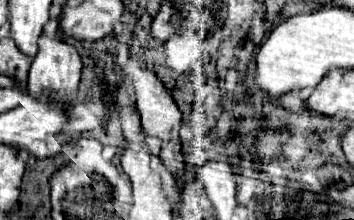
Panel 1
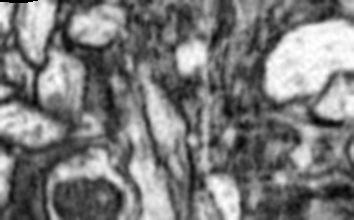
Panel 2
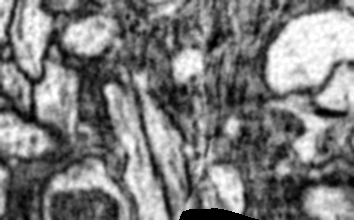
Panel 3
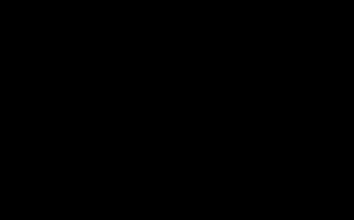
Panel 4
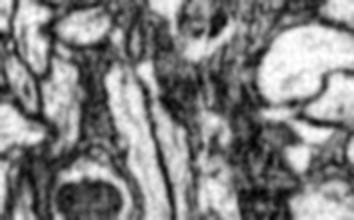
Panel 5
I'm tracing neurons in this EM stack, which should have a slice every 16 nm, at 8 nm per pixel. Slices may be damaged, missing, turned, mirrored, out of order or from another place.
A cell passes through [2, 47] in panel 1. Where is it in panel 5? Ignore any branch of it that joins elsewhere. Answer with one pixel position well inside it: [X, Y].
[20, 82]

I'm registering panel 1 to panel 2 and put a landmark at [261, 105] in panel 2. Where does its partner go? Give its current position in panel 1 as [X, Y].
[254, 98]

